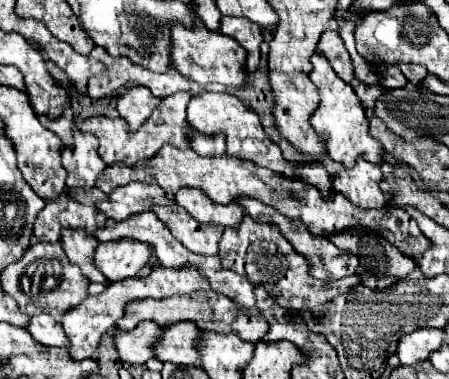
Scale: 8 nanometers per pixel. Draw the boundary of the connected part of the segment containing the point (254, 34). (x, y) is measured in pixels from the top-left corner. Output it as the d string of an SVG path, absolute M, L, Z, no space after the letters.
M224 17L220 23L220 31L224 35L230 35L232 39L236 39L246 51L248 51L248 59L246 59L246 67L248 73L254 73L260 61L260 43L264 41L262 37L262 29L252 23L252 21L244 21L244 17Z

